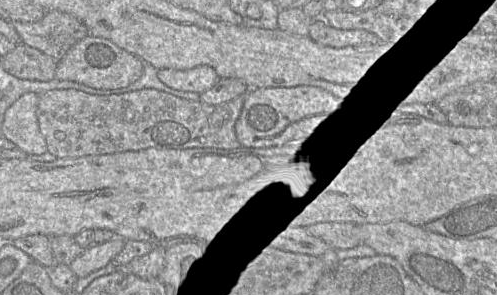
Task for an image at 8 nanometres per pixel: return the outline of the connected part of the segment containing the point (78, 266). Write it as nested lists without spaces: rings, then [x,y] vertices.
[[[118,237],[104,244],[90,246],[84,249],[69,266],[78,278],[86,277],[113,261],[123,250],[126,240]]]

